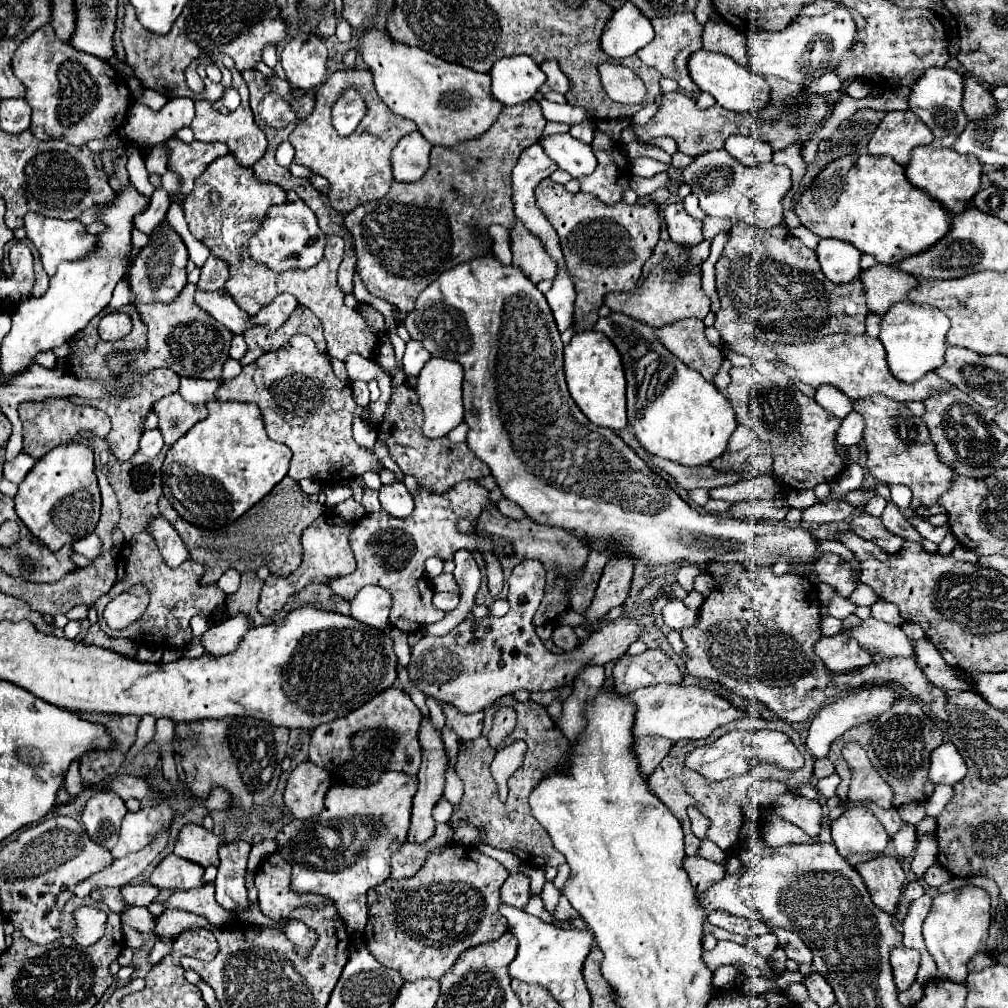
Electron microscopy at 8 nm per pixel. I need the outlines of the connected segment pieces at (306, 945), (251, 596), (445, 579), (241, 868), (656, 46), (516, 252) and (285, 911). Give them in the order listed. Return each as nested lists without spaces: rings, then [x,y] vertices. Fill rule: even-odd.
[[[291,920],[285,926],[281,926],[281,930],[285,930],[285,936],[297,946],[297,952],[302,957],[305,957],[310,949],[317,941],[317,934],[311,930],[301,920]]]
[[[245,572],[241,576],[239,590],[225,598],[225,616],[233,616],[233,614],[243,612],[243,614],[247,614],[251,618],[251,622],[255,626],[274,622],[274,617],[265,618],[257,610],[257,600],[259,600],[261,588],[263,588],[263,580],[257,578],[255,572]]]
[[[439,574],[431,580],[431,586],[435,592],[455,592],[457,584],[453,580],[453,574]]]
[[[245,840],[219,848],[221,864],[215,878],[215,896],[217,896],[217,902],[227,912],[235,912],[237,908],[243,908],[243,910],[249,908],[249,898],[245,888],[249,850],[251,850],[251,844]]]
[[[683,12],[683,14],[671,14],[671,16],[661,16],[661,18],[653,18],[651,20],[653,28],[655,28],[655,38],[651,44],[647,44],[645,48],[641,48],[637,52],[637,56],[647,64],[653,66],[655,70],[659,70],[665,78],[673,78],[677,80],[679,88],[683,92],[693,92],[697,86],[691,80],[689,72],[687,72],[687,58],[691,52],[701,48],[701,32],[703,28],[697,24],[693,12]]]
[[[517,222],[511,238],[513,238],[513,242],[511,242],[513,264],[533,284],[541,282],[541,280],[553,280],[555,278],[555,270],[557,270],[555,260],[549,258],[549,254],[543,250],[541,242],[531,232],[527,232],[521,222]]]
[[[271,854],[263,860],[255,874],[255,886],[259,890],[259,908],[273,922],[289,918],[299,906],[325,906],[331,900],[319,894],[297,894],[289,886],[291,866],[281,854]]]

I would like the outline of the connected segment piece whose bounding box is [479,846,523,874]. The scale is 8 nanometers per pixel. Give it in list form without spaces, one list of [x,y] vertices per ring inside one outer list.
[[[479,846],[479,850],[481,850],[483,854],[495,858],[495,860],[499,860],[499,862],[507,868],[509,874],[519,874],[519,872],[523,872],[523,870],[521,870],[521,860],[519,860],[517,856],[513,856],[513,854],[509,854],[509,852],[503,852],[503,850],[497,850],[497,848],[493,848],[493,846]]]

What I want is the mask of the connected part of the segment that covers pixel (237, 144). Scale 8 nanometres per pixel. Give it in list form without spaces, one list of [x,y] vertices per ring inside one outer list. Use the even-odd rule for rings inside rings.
[[[233,66],[233,88],[239,92],[241,96],[241,106],[231,112],[231,114],[221,114],[219,110],[213,108],[213,102],[195,102],[195,118],[191,122],[191,130],[195,134],[195,140],[201,140],[201,142],[225,142],[231,150],[231,154],[243,164],[243,166],[253,166],[267,150],[267,140],[265,140],[265,134],[263,130],[255,124],[253,120],[253,112],[249,108],[249,90],[245,86],[245,80],[241,76],[241,72]]]

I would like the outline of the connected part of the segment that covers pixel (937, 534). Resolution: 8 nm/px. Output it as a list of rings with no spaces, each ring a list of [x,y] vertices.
[[[911,509],[901,510],[901,513],[911,522],[922,537],[936,544],[939,544],[950,531],[948,524],[933,526],[927,520],[918,517],[916,514],[914,515]]]

